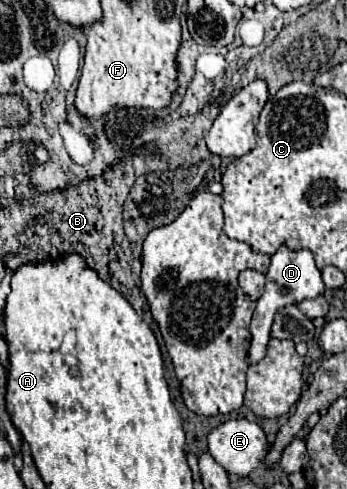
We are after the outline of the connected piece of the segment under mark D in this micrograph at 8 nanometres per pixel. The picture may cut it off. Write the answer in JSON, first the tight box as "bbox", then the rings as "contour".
{"bbox":[249,245,325,363],"contour":[[[281,245],[273,255],[271,255],[271,265],[267,269],[267,285],[265,285],[265,293],[261,295],[261,299],[255,305],[255,313],[251,319],[251,347],[249,347],[249,363],[257,363],[263,355],[265,355],[265,347],[271,339],[271,325],[273,325],[273,315],[283,309],[285,305],[293,305],[299,303],[303,299],[315,299],[317,295],[321,295],[325,291],[323,279],[321,279],[321,271],[315,265],[315,259],[311,255],[311,251],[301,249],[301,251],[293,251],[285,245]]]}

